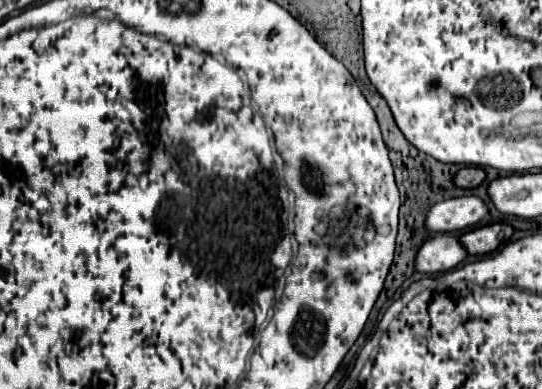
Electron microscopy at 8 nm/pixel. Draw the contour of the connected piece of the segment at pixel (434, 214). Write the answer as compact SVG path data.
M459 196L435 204L427 214L427 228L433 232L459 232L487 216L489 208L479 196Z

